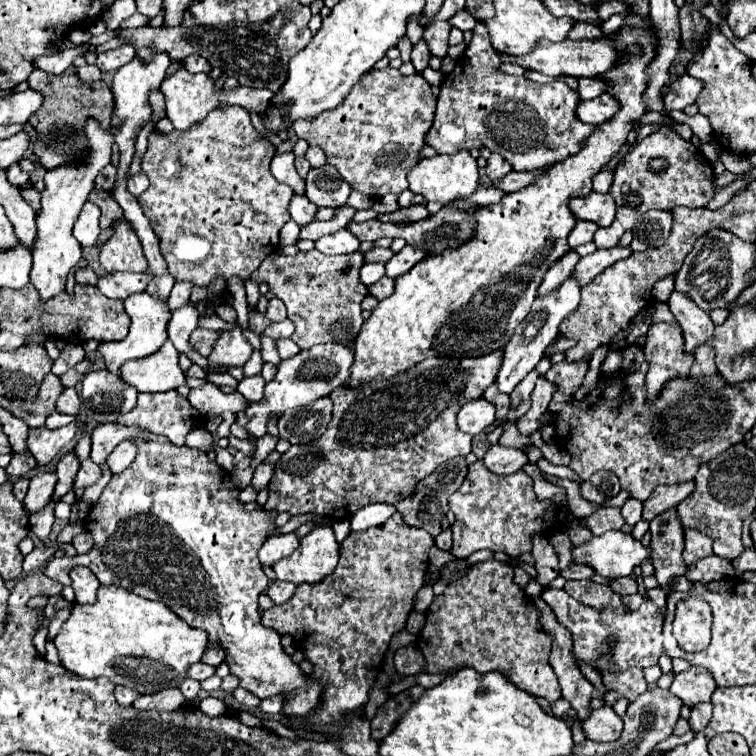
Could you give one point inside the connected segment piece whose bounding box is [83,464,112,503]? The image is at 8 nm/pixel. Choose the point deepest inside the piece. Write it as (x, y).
(91, 494)

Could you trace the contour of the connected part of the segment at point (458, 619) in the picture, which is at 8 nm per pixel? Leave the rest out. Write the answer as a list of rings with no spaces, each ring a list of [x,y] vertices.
[[[507,562],[473,564],[463,578],[453,580],[441,596],[435,596],[415,644],[427,660],[429,674],[451,674],[461,668],[501,672],[517,688],[549,704],[561,698],[549,664],[551,636],[539,624],[535,602],[513,582],[513,566]]]

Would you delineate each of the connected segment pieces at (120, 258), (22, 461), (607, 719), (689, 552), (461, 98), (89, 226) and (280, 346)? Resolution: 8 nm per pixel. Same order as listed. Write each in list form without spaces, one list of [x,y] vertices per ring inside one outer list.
[[[125,218],[115,222],[115,234],[101,246],[101,266],[107,272],[147,272],[139,238]]]
[[[17,452],[17,454],[13,454],[13,458],[5,470],[11,478],[21,478],[21,476],[29,474],[35,466],[37,466],[37,462],[31,452]]]
[[[603,706],[599,710],[593,710],[589,718],[581,722],[581,728],[589,740],[597,742],[613,742],[621,736],[623,720],[615,714],[611,706]]]
[[[685,532],[683,558],[687,560],[689,566],[711,554],[713,554],[713,540],[709,536],[703,536],[701,532]]]
[[[477,22],[463,56],[457,58],[453,72],[447,74],[441,84],[427,144],[439,154],[489,148],[501,154],[513,170],[547,168],[577,154],[585,140],[597,130],[597,126],[577,118],[577,92],[565,82],[539,84],[525,76],[509,76],[499,70],[501,64],[501,52],[495,52],[491,46],[487,26]]]
[[[87,202],[75,222],[75,228],[73,228],[73,236],[77,238],[77,242],[81,246],[95,246],[97,240],[99,240],[99,206],[93,204],[93,202]]]
[[[277,340],[277,350],[279,350],[279,356],[285,360],[285,358],[291,358],[299,352],[299,346],[293,344],[293,340]]]

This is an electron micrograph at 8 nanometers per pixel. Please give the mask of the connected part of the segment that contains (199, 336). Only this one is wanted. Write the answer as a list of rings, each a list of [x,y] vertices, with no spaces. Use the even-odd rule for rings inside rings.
[[[195,328],[191,338],[189,338],[189,344],[193,350],[197,350],[201,356],[209,356],[211,352],[211,344],[219,338],[219,332],[213,332],[213,330],[203,330],[203,328]]]

